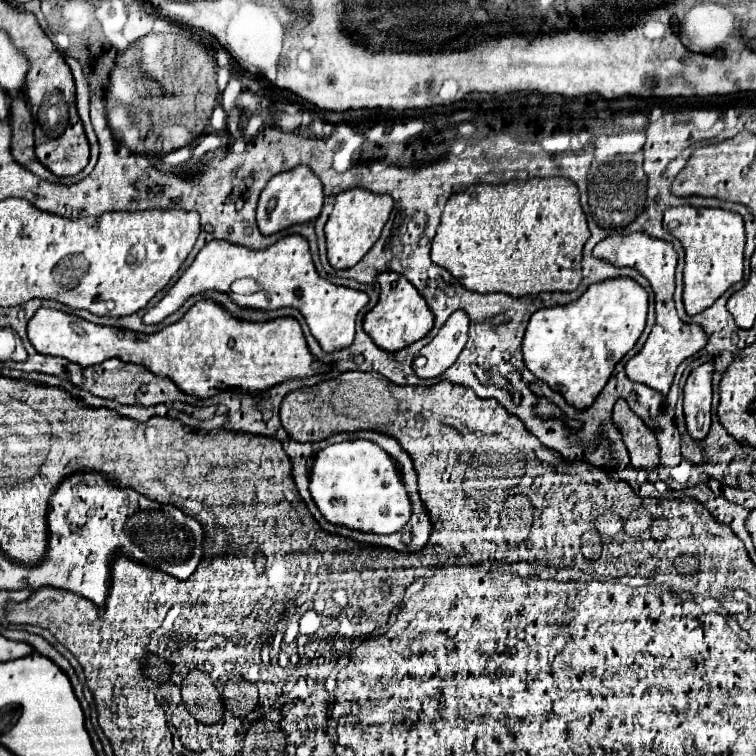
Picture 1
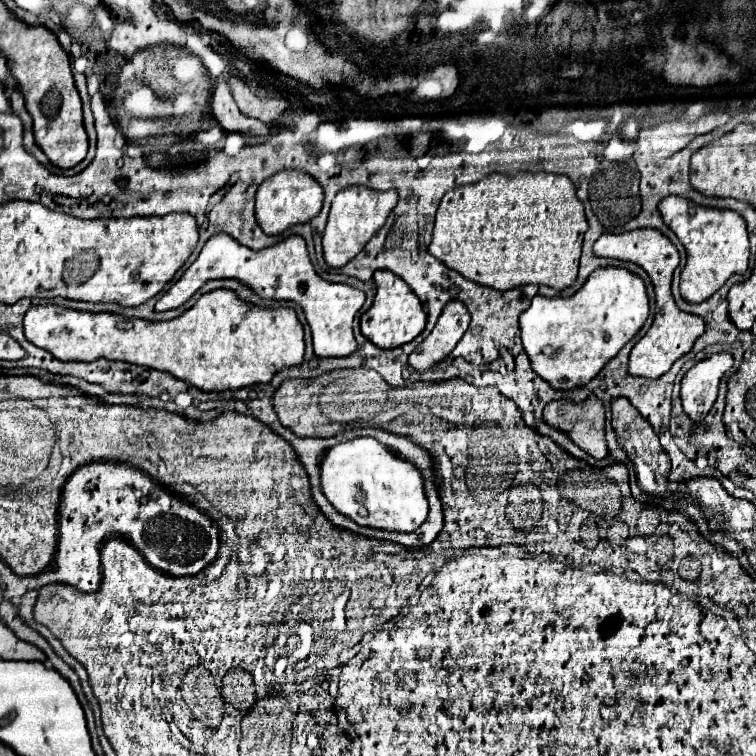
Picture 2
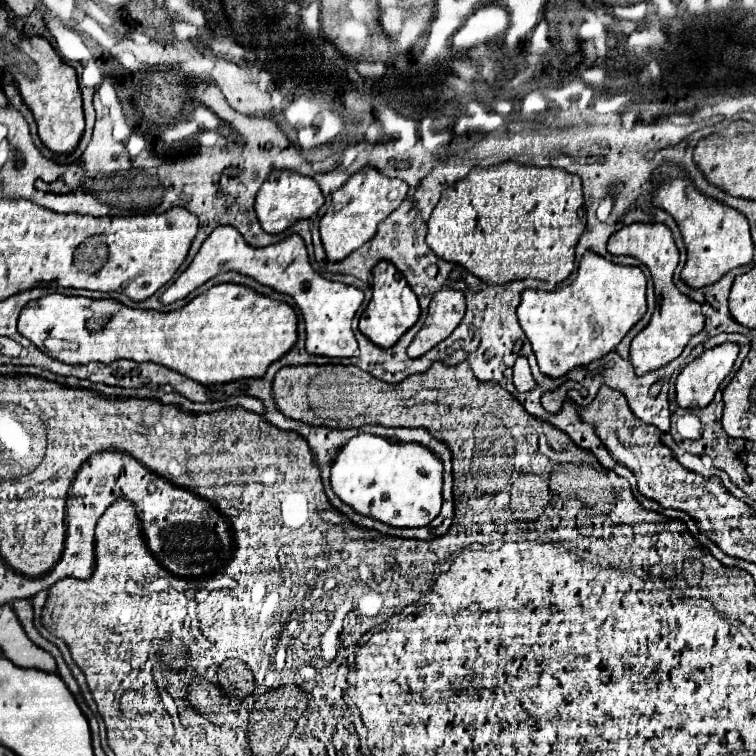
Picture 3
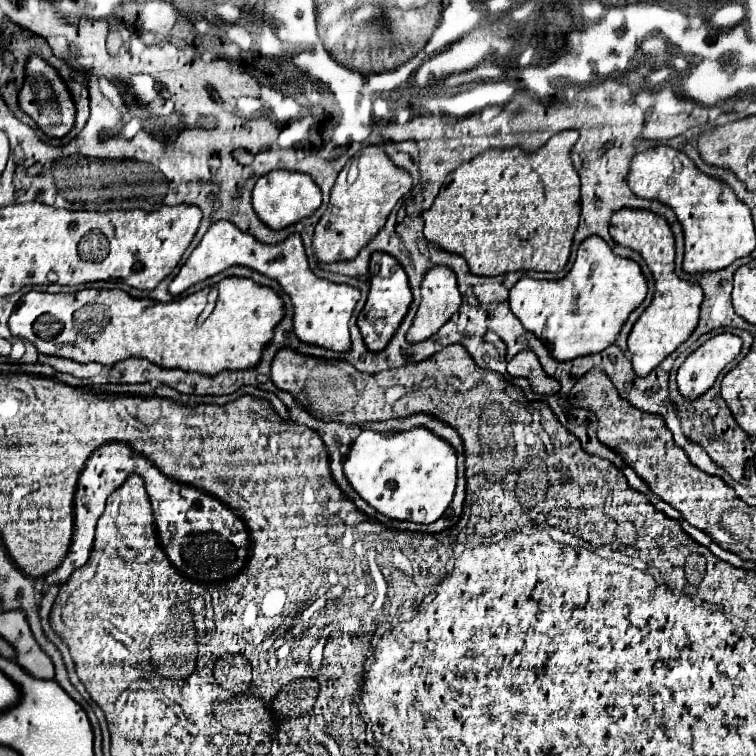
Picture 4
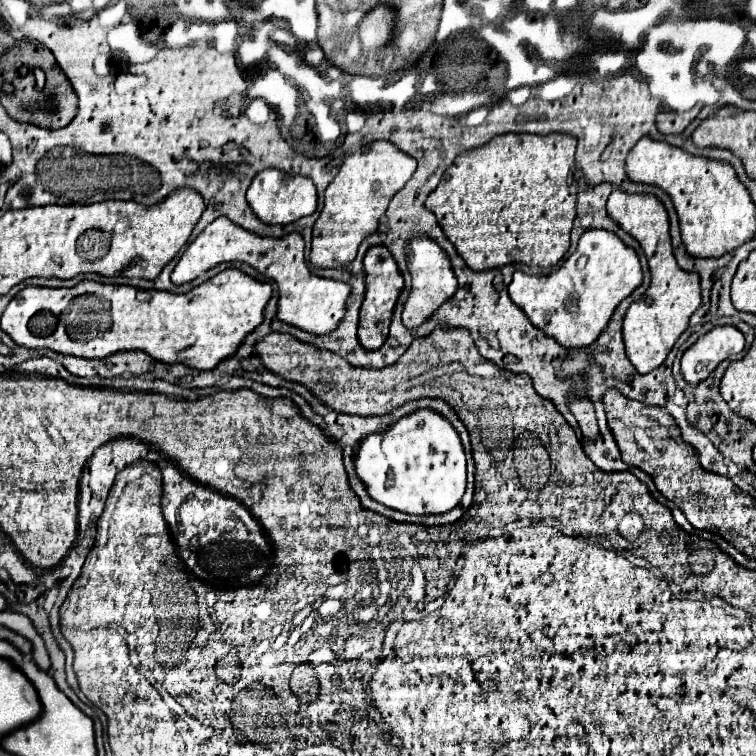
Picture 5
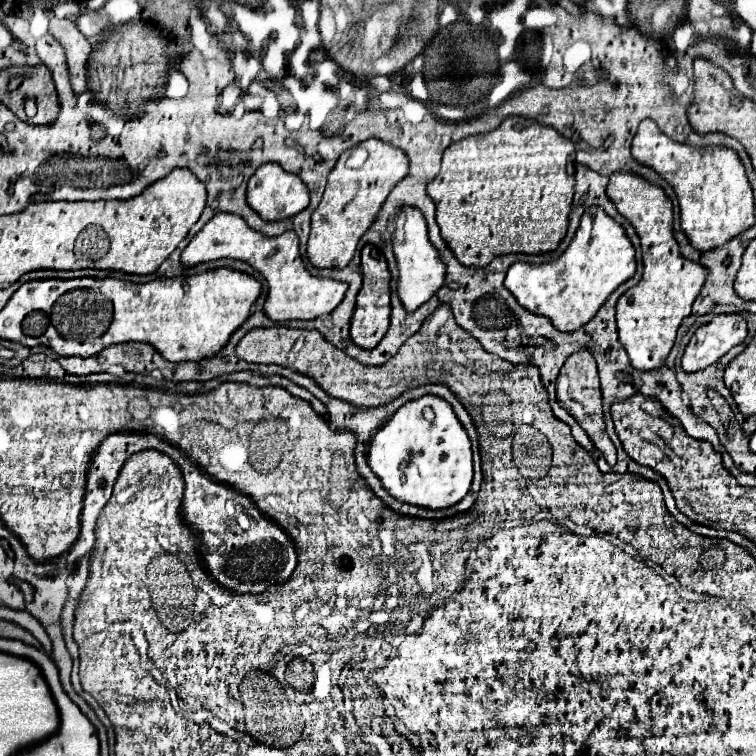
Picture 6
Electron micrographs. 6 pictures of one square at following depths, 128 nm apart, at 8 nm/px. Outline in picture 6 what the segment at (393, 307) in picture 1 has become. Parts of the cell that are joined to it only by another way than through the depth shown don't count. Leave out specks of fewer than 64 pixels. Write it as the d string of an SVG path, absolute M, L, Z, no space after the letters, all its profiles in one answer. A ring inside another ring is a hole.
M366 244L362 248L362 276L364 284L356 296L356 310L350 320L350 338L360 348L374 348L390 326L390 272L380 248Z

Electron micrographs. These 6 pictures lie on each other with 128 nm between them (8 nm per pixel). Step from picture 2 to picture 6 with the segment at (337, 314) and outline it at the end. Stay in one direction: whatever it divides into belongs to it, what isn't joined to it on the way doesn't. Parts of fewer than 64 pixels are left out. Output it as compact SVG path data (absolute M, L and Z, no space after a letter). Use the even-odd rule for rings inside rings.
M220 212L214 218L210 218L182 252L184 266L194 266L216 258L244 260L264 276L268 284L264 314L272 322L312 320L316 316L330 314L342 302L344 292L348 288L346 282L338 282L332 278L316 278L304 268L296 232L284 232L280 236L264 236L252 230L248 224L244 224L240 216L234 216L230 212Z

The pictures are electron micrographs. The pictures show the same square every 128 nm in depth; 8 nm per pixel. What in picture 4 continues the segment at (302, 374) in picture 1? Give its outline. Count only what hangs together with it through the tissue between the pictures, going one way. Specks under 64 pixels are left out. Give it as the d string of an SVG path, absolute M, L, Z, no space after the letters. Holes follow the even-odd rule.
M228 276L216 286L216 300L210 308L208 288L184 296L174 302L158 302L152 298L134 298L124 290L80 290L72 294L48 294L48 292L28 292L20 298L16 310L12 312L8 324L10 332L22 340L36 346L40 354L70 358L74 362L100 362L116 364L130 356L146 358L162 368L180 368L186 372L200 372L214 376L222 370L246 370L258 364L262 348L272 340L274 326L282 320L282 300L278 294L260 286L250 278Z

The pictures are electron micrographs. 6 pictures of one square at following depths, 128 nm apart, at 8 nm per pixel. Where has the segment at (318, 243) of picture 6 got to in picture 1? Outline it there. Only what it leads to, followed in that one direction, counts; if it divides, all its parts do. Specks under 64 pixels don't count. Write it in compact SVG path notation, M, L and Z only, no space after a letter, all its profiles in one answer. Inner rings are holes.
M352 188L344 190L334 200L334 210L326 222L326 244L328 244L328 262L332 268L352 268L362 260L362 256L372 248L372 244L378 240L390 212L392 212L394 200L392 196L380 196L374 192L368 192L364 188Z

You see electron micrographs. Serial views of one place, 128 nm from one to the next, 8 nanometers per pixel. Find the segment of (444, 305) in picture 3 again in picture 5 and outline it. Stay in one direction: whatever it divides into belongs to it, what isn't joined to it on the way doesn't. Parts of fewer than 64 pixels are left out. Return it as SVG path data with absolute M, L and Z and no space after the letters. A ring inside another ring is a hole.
M414 236L412 242L412 252L414 256L408 260L408 270L412 276L412 288L410 294L404 302L404 312L402 312L402 322L406 328L416 328L420 326L444 300L448 300L452 296L452 292L456 292L456 276L452 272L450 260L446 256L446 252L430 238L430 236Z

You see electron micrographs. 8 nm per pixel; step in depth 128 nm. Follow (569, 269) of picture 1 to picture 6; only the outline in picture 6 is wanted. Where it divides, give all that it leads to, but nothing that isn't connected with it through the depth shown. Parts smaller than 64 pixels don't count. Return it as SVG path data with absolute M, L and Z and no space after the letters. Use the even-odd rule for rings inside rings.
M508 116L492 132L468 136L448 146L438 176L428 184L428 196L436 204L436 224L444 242L464 266L484 266L494 256L510 252L552 252L566 234L572 206L574 144L552 126L524 116Z

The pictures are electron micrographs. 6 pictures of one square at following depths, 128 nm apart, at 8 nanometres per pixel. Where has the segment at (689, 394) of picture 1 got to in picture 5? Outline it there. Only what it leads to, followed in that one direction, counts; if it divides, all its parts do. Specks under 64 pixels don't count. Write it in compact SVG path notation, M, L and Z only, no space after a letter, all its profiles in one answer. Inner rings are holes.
M716 326L700 336L682 356L682 376L690 384L702 382L724 358L744 350L744 334L736 326Z

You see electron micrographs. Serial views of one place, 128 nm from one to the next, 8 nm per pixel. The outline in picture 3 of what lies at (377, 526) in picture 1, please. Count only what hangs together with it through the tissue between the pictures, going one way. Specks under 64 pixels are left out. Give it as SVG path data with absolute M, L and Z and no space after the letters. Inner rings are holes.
M374 434L354 436L332 464L332 490L356 512L390 526L428 526L442 508L442 460L418 442L390 442Z

